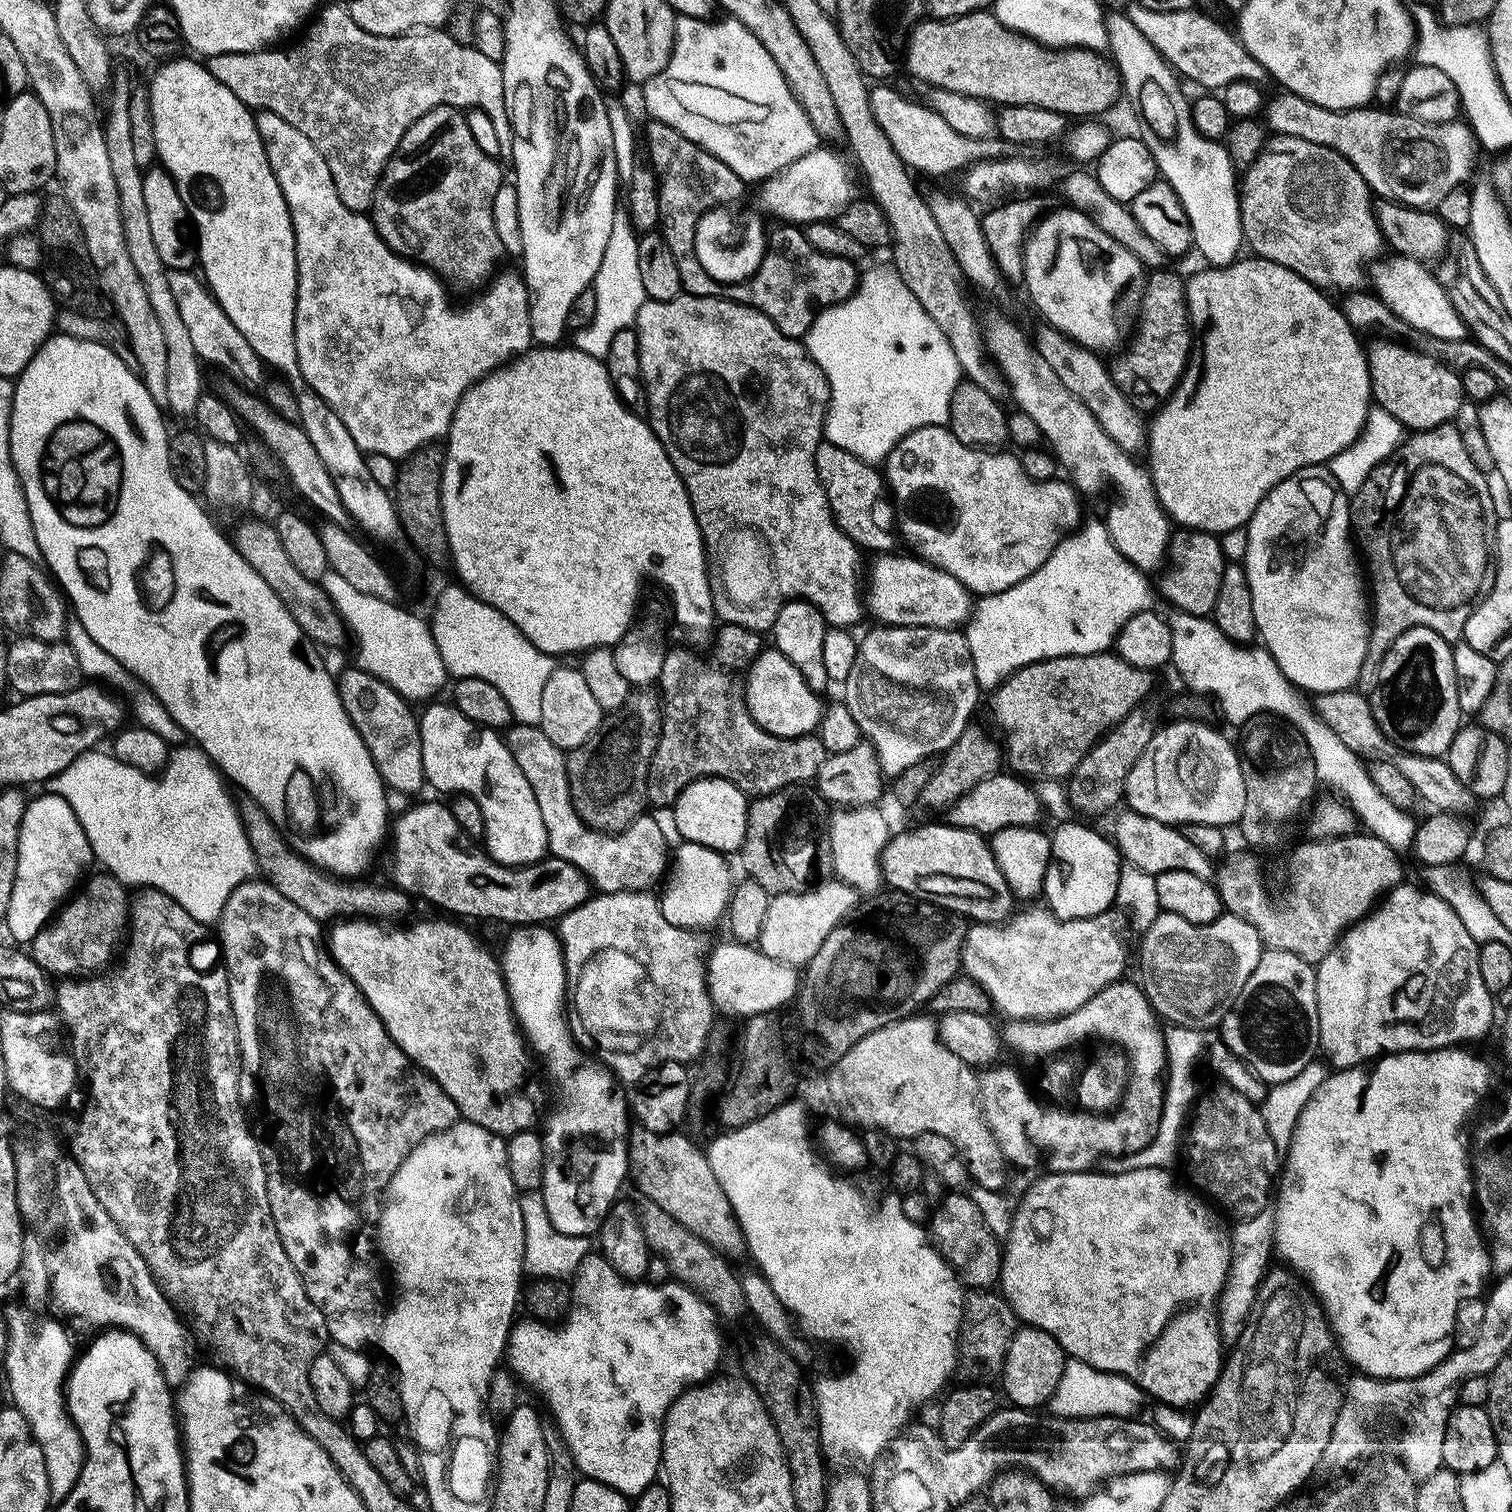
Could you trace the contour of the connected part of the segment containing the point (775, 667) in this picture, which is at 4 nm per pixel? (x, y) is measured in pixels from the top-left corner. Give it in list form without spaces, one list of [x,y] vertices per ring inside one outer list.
[[[765,650],[751,664],[752,669],[748,676],[746,672],[744,697],[748,700],[748,709],[754,722],[758,722],[762,730],[787,740],[813,735],[824,718],[826,704],[825,701],[820,701],[823,699],[817,693],[806,686],[806,678],[798,674],[794,662],[790,662],[790,658],[780,652]]]

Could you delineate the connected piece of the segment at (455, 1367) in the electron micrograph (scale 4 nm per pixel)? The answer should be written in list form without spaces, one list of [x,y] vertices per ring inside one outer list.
[[[461,1122],[445,1132],[437,1132],[426,1142],[422,1142],[406,1158],[406,1162],[398,1170],[392,1184],[388,1187],[386,1199],[382,1204],[382,1215],[378,1225],[378,1248],[383,1259],[388,1259],[387,1267],[390,1276],[396,1279],[396,1301],[391,1301],[390,1311],[384,1318],[384,1329],[380,1335],[379,1347],[384,1348],[387,1363],[394,1369],[404,1403],[404,1420],[412,1431],[410,1440],[419,1448],[421,1470],[423,1472],[422,1488],[428,1491],[428,1500],[432,1504],[484,1504],[489,1503],[494,1492],[494,1481],[498,1476],[498,1457],[500,1455],[501,1437],[495,1428],[493,1417],[488,1409],[488,1392],[491,1380],[497,1369],[501,1367],[508,1350],[508,1338],[512,1335],[516,1316],[516,1304],[522,1300],[522,1283],[520,1275],[525,1275],[524,1247],[526,1246],[526,1230],[520,1209],[521,1197],[514,1186],[514,1178],[510,1178],[508,1165],[508,1146],[502,1136],[496,1136],[482,1126]]]

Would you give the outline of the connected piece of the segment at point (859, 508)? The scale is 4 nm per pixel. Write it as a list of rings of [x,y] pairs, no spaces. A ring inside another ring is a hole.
[[[823,443],[816,455],[816,465],[832,517],[838,526],[865,553],[892,554],[897,551],[898,517],[894,501],[879,467],[867,464],[854,454],[830,443]]]

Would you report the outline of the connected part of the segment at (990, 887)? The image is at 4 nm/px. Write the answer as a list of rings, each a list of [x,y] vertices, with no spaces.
[[[941,822],[941,824],[928,824],[925,828],[916,828],[913,832],[904,832],[901,836],[893,835],[889,839],[886,850],[882,857],[882,867],[884,869],[884,881],[887,887],[892,887],[901,896],[910,896],[913,900],[919,900],[921,904],[933,904],[935,908],[941,909],[951,915],[959,916],[965,921],[972,924],[1004,924],[1012,919],[1014,915],[1014,909],[1012,907],[1018,904],[1015,896],[1012,895],[1010,886],[1006,882],[1006,878],[1002,874],[1002,870],[998,866],[998,862],[994,858],[992,853],[992,845],[985,837],[980,836],[976,832],[970,830],[962,830],[961,828],[955,828],[953,824],[947,822]]]

